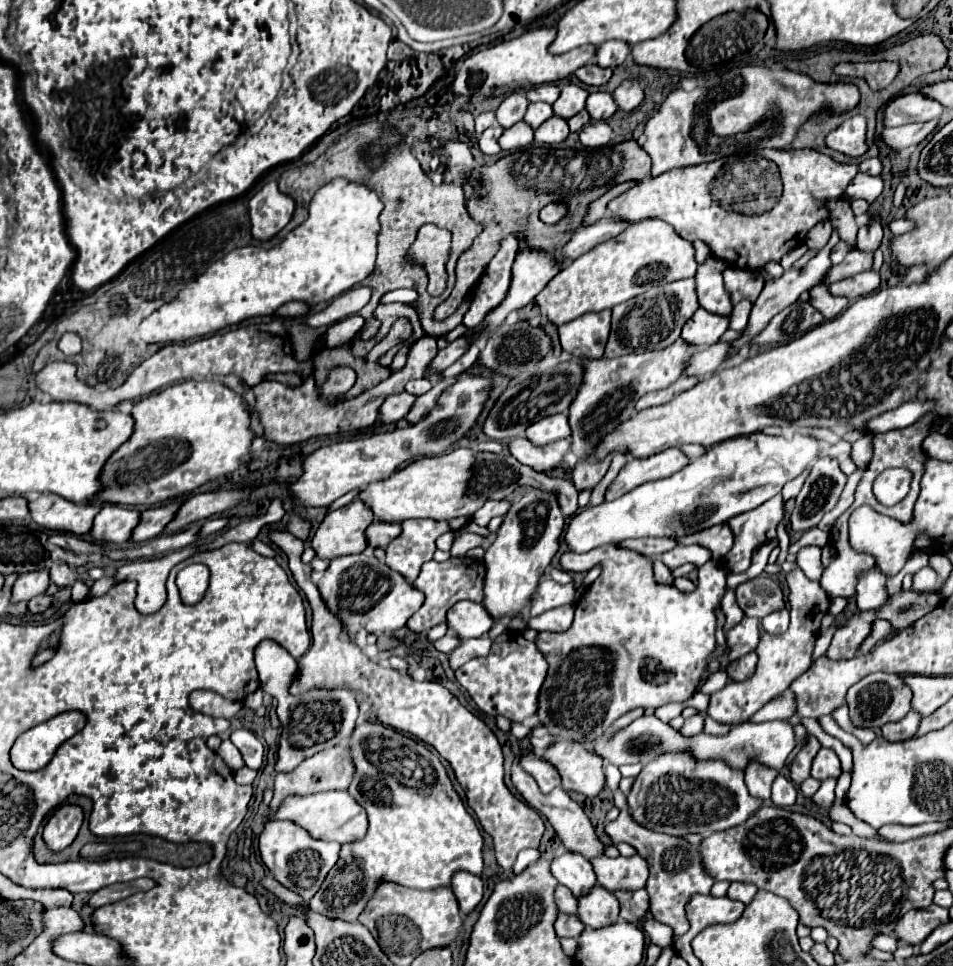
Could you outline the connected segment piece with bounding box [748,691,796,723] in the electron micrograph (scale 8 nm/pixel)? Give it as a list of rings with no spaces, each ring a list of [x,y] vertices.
[[[788,691],[784,693],[780,699],[770,701],[768,705],[764,705],[756,715],[752,715],[748,722],[762,723],[762,721],[776,721],[776,719],[788,719],[796,713],[796,701],[794,695]]]

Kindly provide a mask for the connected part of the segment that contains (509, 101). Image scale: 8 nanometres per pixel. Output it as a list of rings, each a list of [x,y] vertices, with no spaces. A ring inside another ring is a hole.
[[[510,93],[510,95],[502,101],[502,105],[498,107],[496,119],[498,119],[498,123],[500,123],[504,129],[508,129],[508,127],[512,127],[514,123],[522,121],[526,109],[528,109],[528,99],[526,99],[526,95],[524,95],[524,93]]]

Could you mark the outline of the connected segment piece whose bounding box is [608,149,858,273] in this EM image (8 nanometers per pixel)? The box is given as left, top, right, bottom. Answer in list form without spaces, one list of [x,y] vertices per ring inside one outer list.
[[[764,149],[762,157],[774,161],[782,179],[782,195],[776,203],[740,203],[738,211],[728,211],[712,199],[710,189],[726,159],[716,159],[702,165],[670,169],[658,177],[644,179],[636,187],[618,195],[608,203],[608,211],[622,221],[662,219],[670,223],[686,241],[704,241],[716,259],[728,261],[730,267],[742,271],[762,271],[766,263],[780,259],[800,243],[812,225],[828,219],[822,207],[824,199],[842,197],[846,185],[858,173],[858,165],[844,165],[832,161],[814,149]]]

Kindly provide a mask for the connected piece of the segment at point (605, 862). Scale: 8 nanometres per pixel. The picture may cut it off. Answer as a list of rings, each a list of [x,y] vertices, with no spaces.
[[[636,853],[632,857],[594,857],[590,859],[598,883],[608,891],[618,889],[640,889],[646,885],[648,879],[648,863]]]

